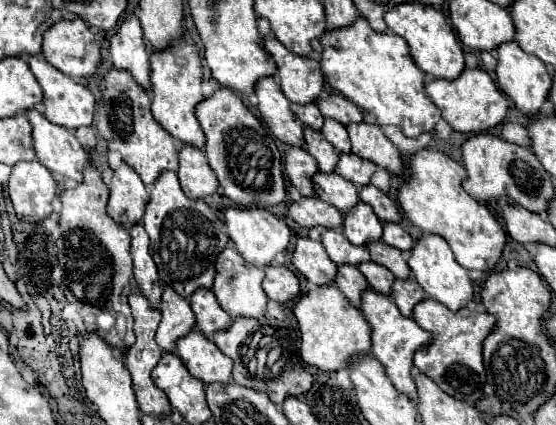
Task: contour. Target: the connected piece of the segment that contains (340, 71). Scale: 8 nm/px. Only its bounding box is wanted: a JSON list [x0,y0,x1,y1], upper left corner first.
[321,16,441,138]

